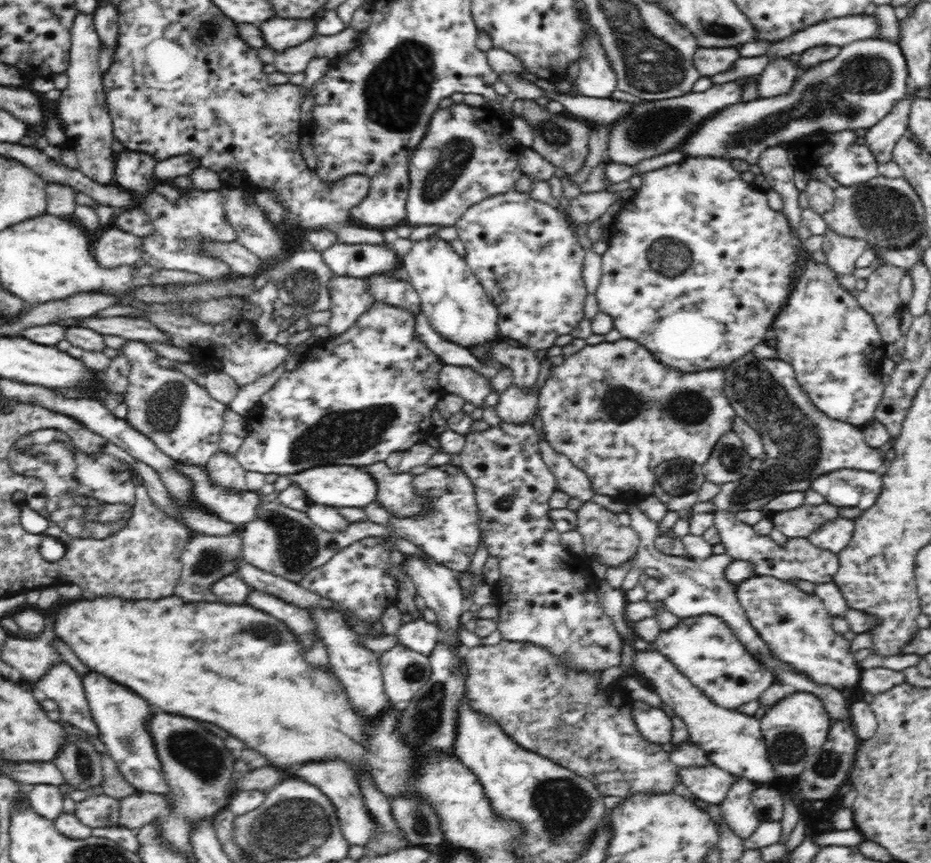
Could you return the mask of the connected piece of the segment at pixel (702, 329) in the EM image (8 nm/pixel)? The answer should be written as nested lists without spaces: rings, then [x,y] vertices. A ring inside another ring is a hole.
[[[686,158],[684,162],[654,169],[642,174],[642,183],[635,197],[625,202],[618,210],[614,222],[607,227],[610,240],[607,250],[602,255],[602,276],[596,290],[599,310],[612,317],[613,325],[622,338],[635,340],[647,348],[662,364],[672,366],[682,372],[700,372],[714,366],[728,366],[740,356],[750,353],[760,342],[765,342],[764,334],[773,326],[775,319],[786,304],[789,294],[796,283],[796,264],[802,254],[804,240],[790,229],[790,223],[782,211],[774,211],[769,207],[767,194],[762,188],[742,179],[730,160],[718,158]]]

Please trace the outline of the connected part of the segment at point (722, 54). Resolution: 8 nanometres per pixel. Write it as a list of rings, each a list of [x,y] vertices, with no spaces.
[[[698,47],[693,56],[693,64],[700,77],[713,77],[729,70],[740,57],[736,47],[731,48],[701,48]]]

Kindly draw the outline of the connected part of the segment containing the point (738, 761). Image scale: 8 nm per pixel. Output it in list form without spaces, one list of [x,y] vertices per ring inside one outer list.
[[[656,650],[635,651],[631,670],[632,673],[642,674],[660,695],[662,702],[668,704],[682,718],[687,726],[689,739],[703,748],[713,765],[755,784],[769,783],[776,779],[777,774],[769,759],[760,721],[754,715],[745,715],[714,704],[670,660]]]

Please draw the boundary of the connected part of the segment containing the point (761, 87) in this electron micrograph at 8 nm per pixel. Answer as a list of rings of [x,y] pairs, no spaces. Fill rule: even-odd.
[[[776,59],[767,64],[758,76],[757,95],[759,98],[772,98],[789,92],[801,75],[800,64],[790,59]]]

